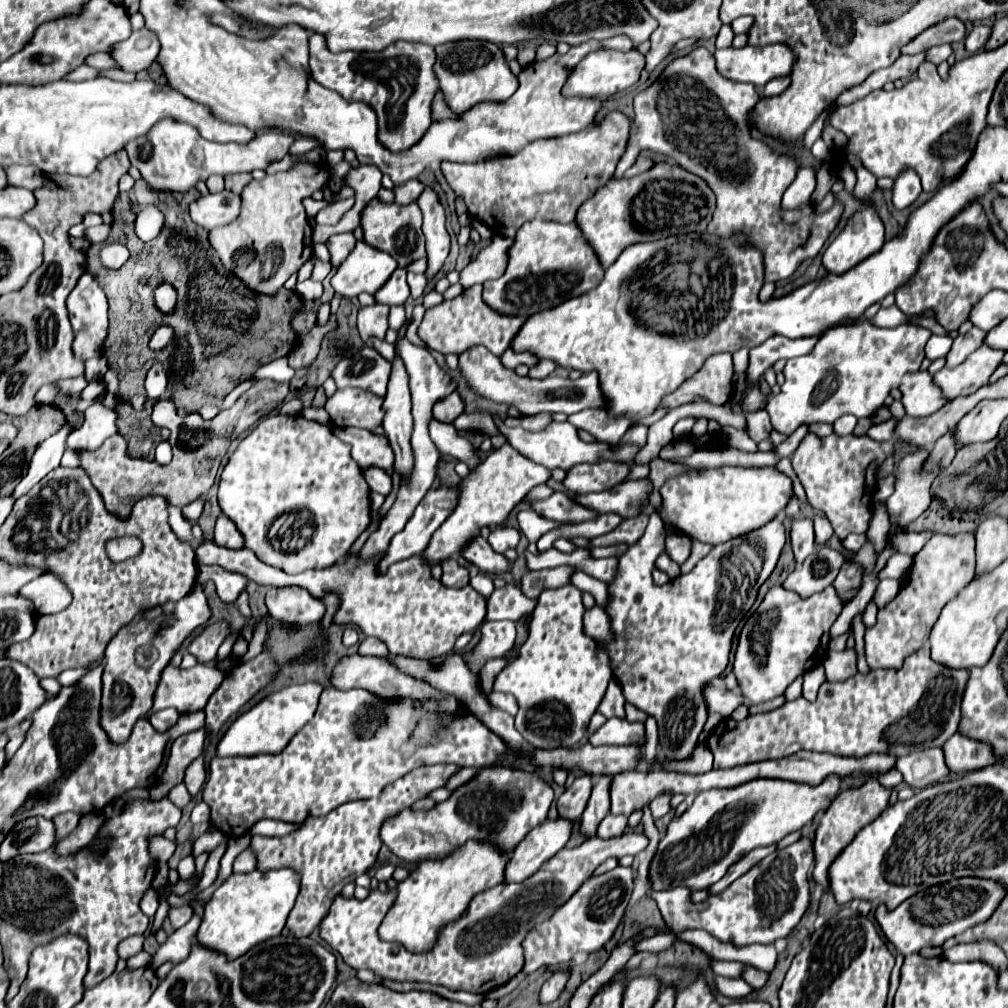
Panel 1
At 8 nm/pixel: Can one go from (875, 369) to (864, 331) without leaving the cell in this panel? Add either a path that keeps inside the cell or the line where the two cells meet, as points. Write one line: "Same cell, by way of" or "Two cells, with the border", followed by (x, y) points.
Same cell, by way of (871, 351)

